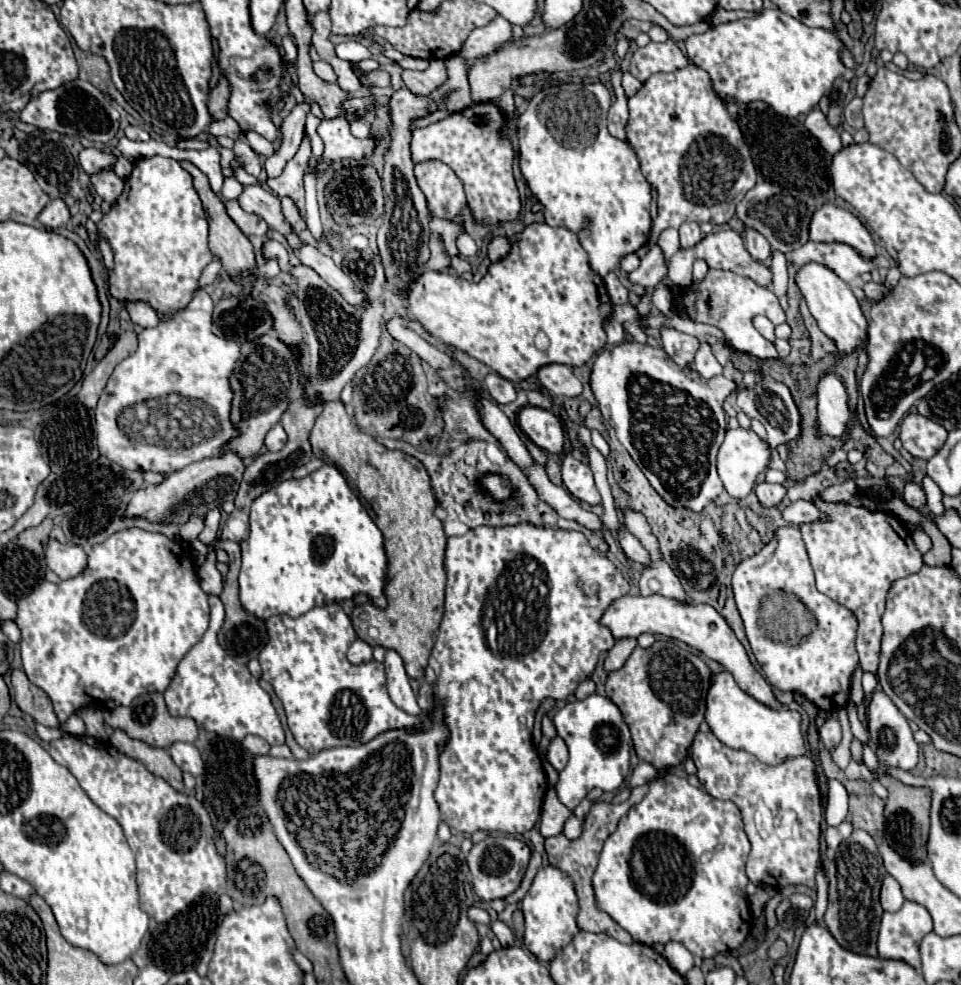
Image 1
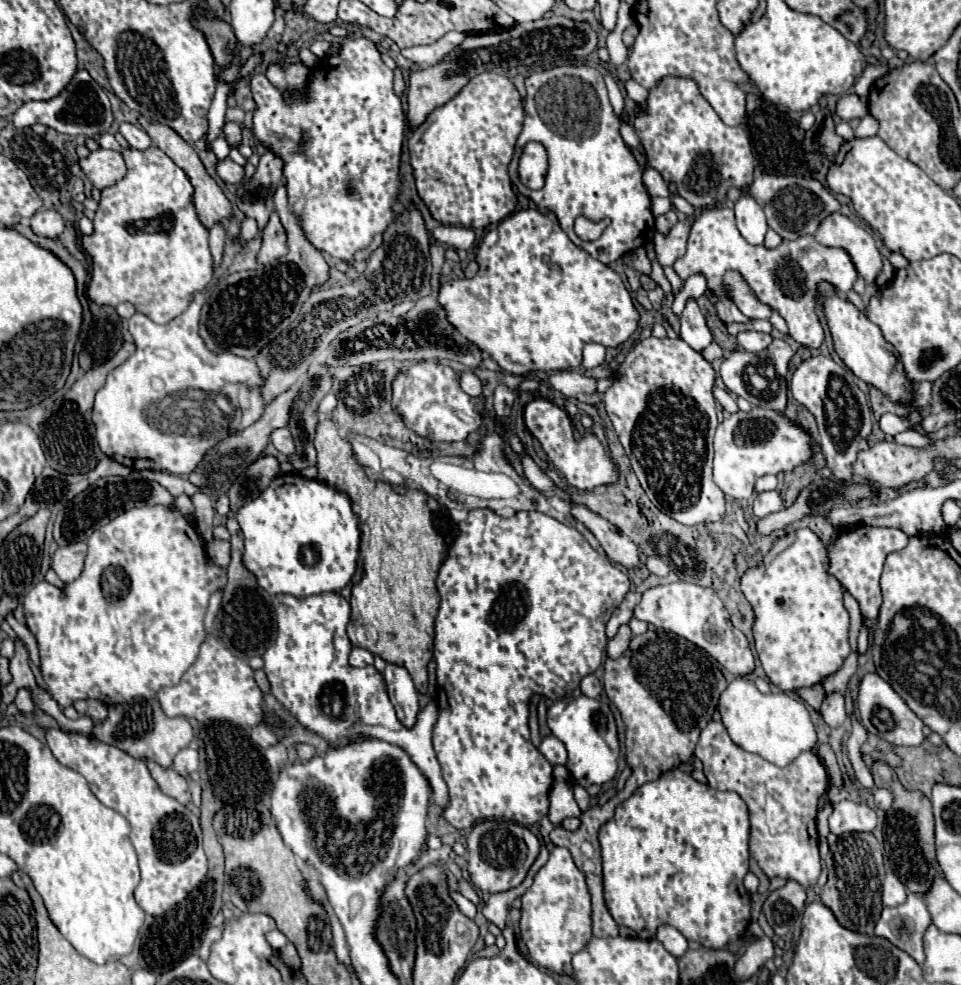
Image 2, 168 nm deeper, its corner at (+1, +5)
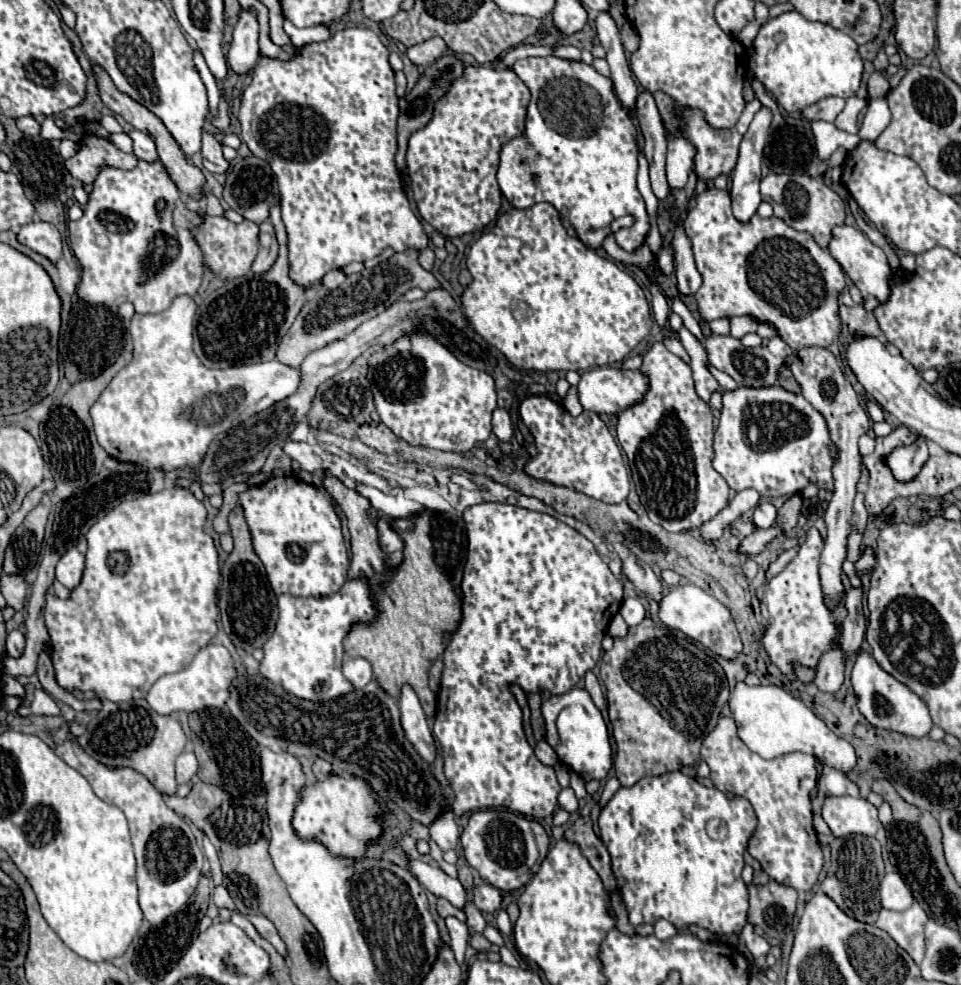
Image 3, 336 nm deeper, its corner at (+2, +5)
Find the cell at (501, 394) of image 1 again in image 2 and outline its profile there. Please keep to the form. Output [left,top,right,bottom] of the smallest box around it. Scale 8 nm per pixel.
[494,386,516,418]

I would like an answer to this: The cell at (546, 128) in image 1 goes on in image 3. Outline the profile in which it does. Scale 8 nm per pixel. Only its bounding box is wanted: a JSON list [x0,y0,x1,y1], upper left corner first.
[497,56,649,252]

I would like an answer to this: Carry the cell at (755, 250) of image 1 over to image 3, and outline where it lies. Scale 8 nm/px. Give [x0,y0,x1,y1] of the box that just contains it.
[729,108,771,224]

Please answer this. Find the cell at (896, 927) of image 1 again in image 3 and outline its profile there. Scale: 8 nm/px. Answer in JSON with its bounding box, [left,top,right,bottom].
[875,902,929,964]

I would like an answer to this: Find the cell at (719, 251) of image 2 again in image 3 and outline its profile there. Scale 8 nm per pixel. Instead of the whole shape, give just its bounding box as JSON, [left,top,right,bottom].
[683,190,845,348]

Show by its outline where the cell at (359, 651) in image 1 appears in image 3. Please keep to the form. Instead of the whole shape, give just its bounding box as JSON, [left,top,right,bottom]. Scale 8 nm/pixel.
[343,656,373,688]

